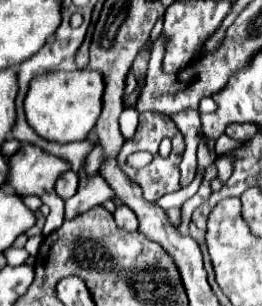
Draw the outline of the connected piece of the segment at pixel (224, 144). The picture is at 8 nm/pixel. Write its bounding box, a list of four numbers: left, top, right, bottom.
[215,134,245,155]

